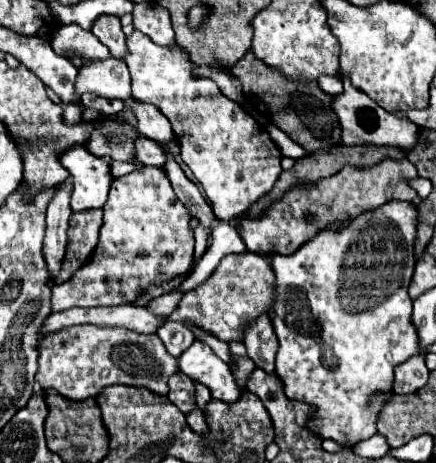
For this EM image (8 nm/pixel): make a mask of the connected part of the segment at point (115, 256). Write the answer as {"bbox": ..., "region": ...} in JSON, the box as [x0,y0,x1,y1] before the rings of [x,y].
{"bbox":[53,167,193,311],"region":[[[141,167],[125,177],[111,181],[107,203],[103,205],[103,227],[99,245],[91,257],[71,281],[63,285],[53,285],[53,311],[63,311],[69,307],[99,307],[99,305],[123,305],[133,303],[147,285],[169,281],[171,277],[185,275],[193,263],[193,231],[189,227],[191,213],[185,203],[173,193],[173,187],[161,169]]]}

